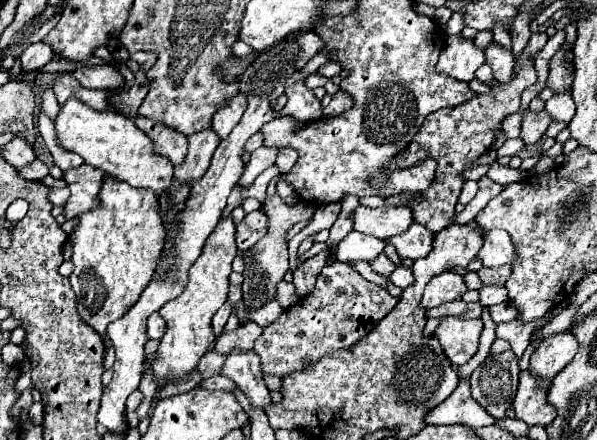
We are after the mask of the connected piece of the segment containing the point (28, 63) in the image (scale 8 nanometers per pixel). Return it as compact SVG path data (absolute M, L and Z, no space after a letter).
M37 42L31 44L23 54L21 54L21 68L23 72L35 72L39 68L43 68L47 62L53 60L53 50L49 44L45 42Z

